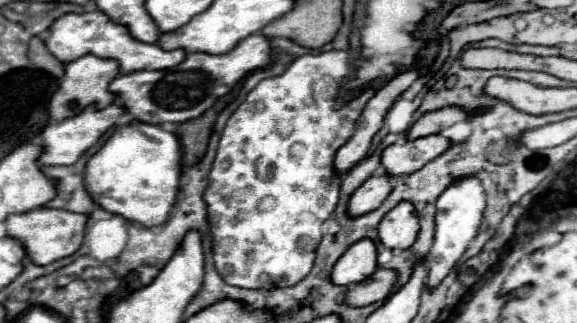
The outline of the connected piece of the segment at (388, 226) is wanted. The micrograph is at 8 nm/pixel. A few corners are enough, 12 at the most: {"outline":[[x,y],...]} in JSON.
{"outline":[[410,201],[384,215],[378,237],[388,249],[408,249],[418,235]]}

